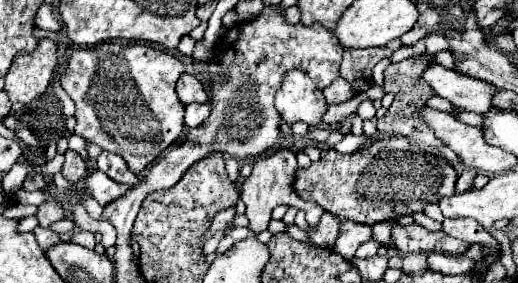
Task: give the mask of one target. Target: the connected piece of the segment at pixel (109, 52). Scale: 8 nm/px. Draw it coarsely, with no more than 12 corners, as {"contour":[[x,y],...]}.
{"contour":[[68,48],[75,134],[138,174],[182,136],[182,62]]}

